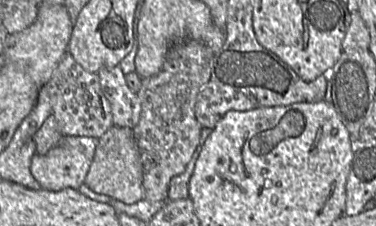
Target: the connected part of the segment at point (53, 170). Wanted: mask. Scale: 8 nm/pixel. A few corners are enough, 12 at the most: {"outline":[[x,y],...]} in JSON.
{"outline":[[63,135],[31,172],[43,189],[78,190],[95,137]]}

